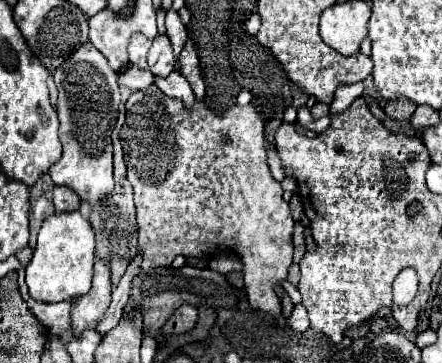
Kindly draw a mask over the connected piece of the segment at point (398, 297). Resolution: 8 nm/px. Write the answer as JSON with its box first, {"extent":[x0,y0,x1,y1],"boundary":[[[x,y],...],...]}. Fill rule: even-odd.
{"extent":[394,269,418,305],"boundary":[[[404,269],[396,279],[394,279],[394,303],[396,305],[408,305],[414,295],[416,295],[416,287],[418,287],[418,277],[414,269]]]}

